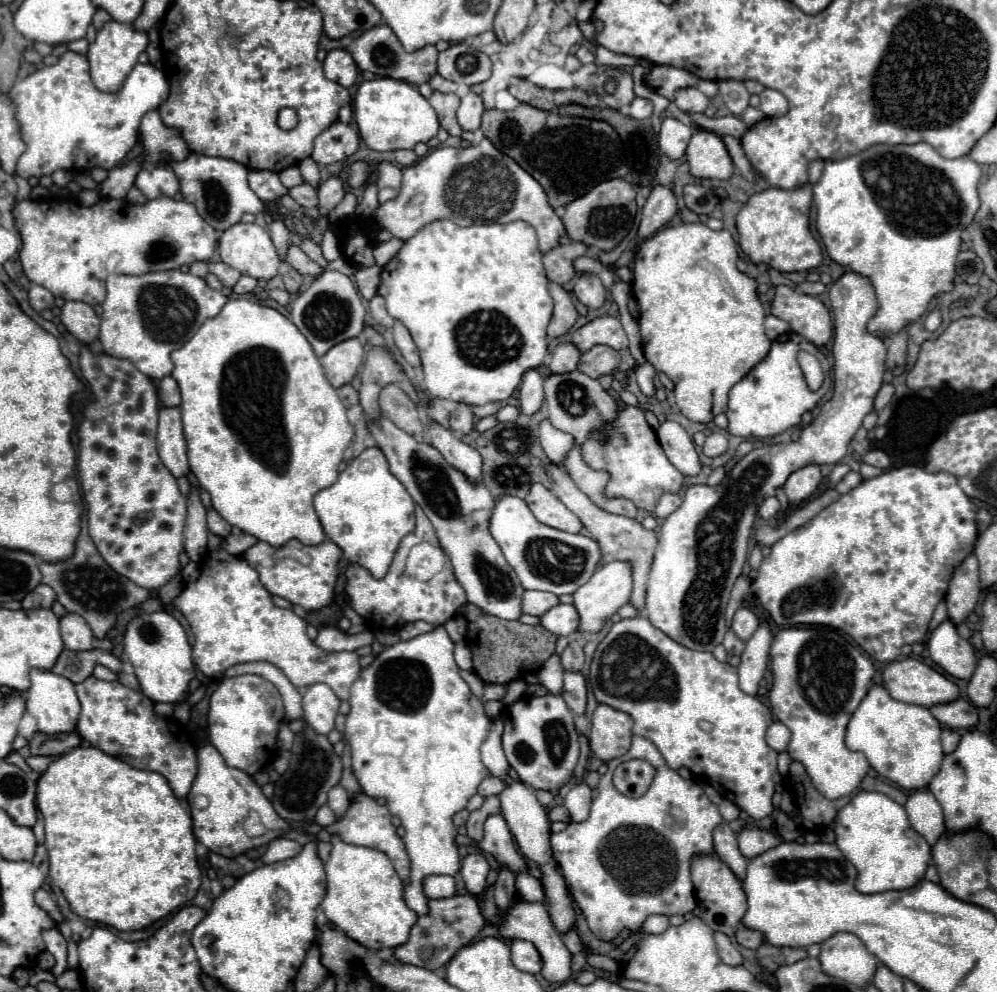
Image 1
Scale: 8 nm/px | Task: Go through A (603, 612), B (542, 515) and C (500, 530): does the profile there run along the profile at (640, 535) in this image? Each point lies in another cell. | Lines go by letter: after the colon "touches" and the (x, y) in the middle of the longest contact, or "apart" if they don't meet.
A: touches (631, 573)
B: touches (567, 507)
C: touches (597, 544)

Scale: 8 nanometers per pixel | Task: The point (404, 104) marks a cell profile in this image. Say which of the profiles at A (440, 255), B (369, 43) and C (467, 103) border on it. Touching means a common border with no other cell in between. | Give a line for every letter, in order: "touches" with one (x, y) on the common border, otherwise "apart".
A: apart
B: touches (397, 79)
C: apart

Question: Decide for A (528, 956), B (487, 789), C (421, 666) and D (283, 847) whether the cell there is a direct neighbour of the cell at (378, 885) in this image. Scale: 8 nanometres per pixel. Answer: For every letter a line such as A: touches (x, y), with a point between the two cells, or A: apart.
A: apart
B: apart
C: touches (407, 903)
D: apart

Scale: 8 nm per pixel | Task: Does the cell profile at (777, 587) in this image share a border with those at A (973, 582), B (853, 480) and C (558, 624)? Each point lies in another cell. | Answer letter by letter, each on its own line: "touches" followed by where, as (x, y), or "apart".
A: touches (954, 572)
B: touches (853, 488)
C: apart

